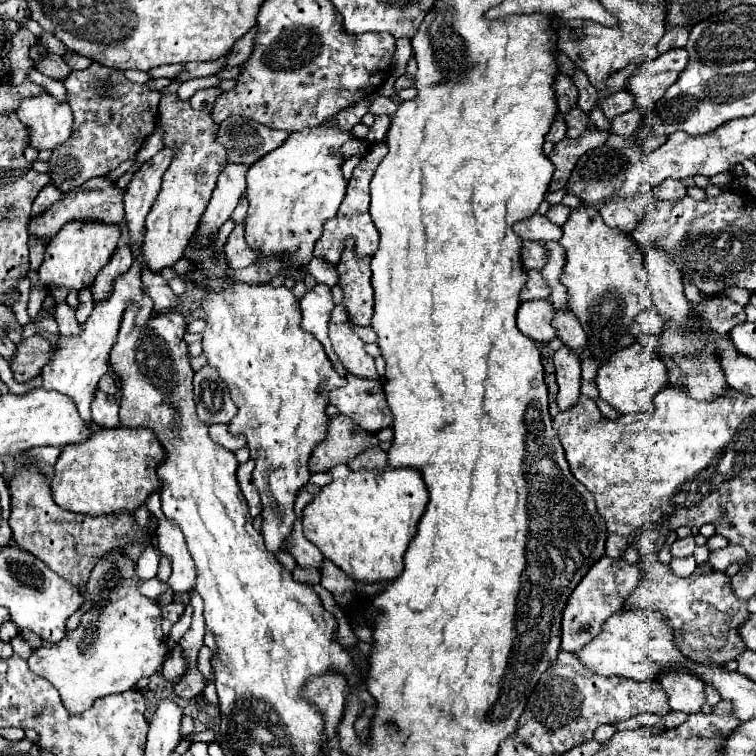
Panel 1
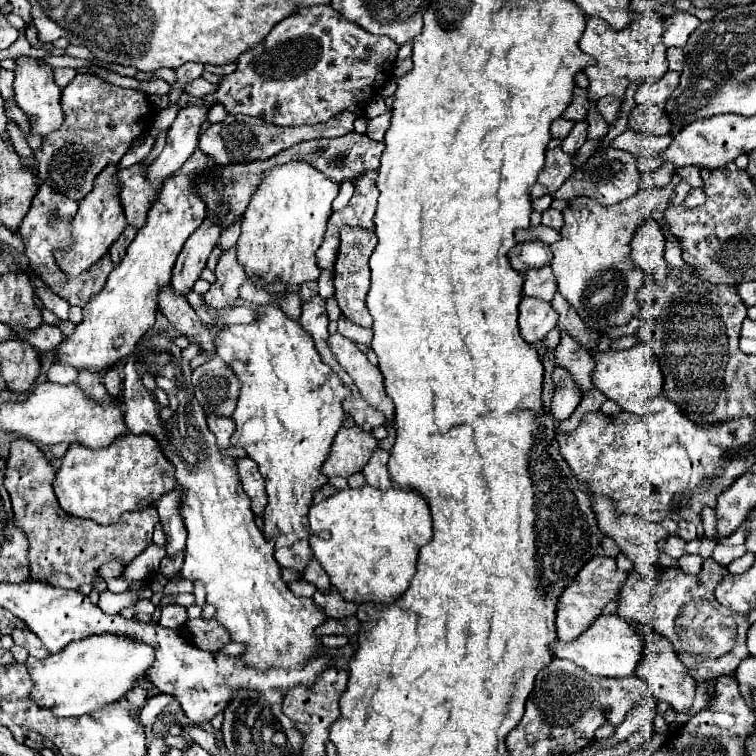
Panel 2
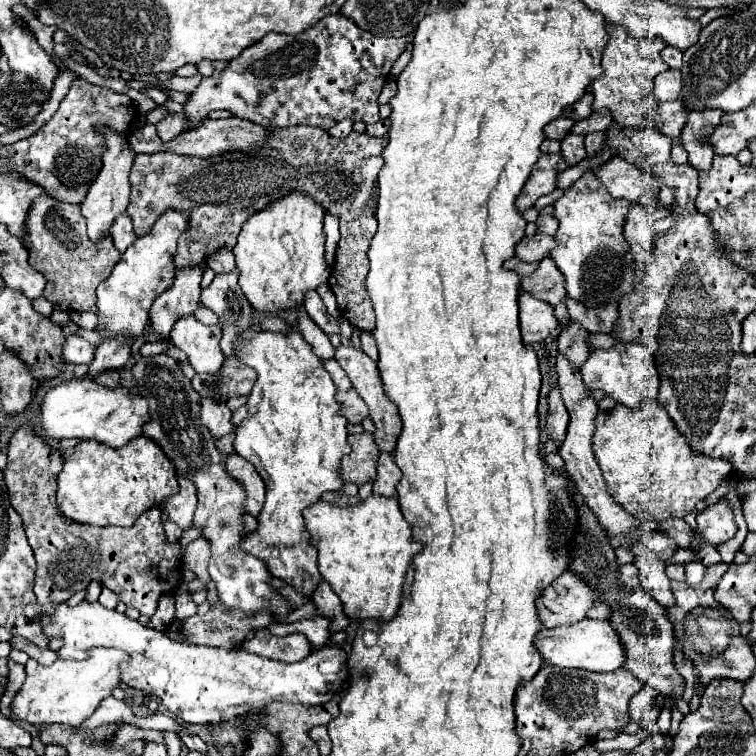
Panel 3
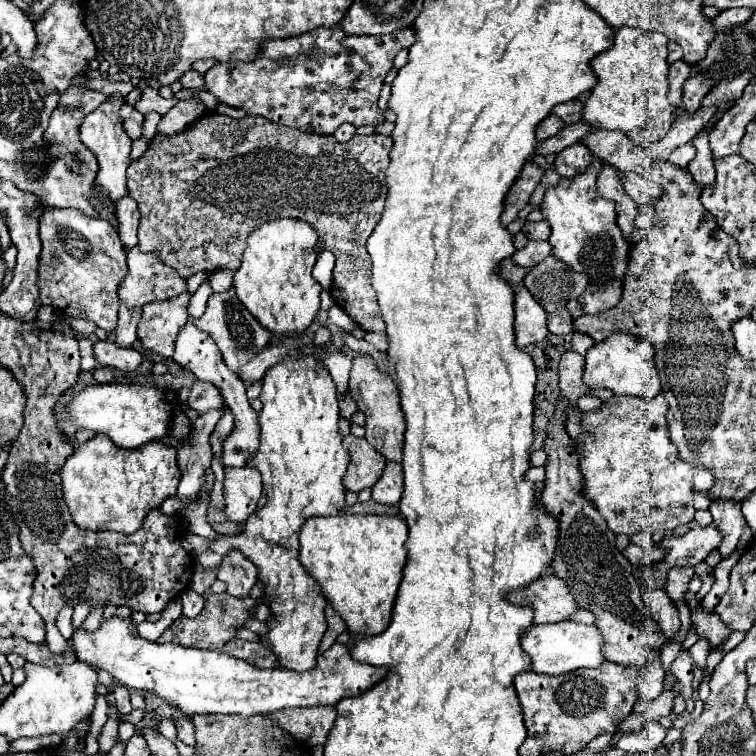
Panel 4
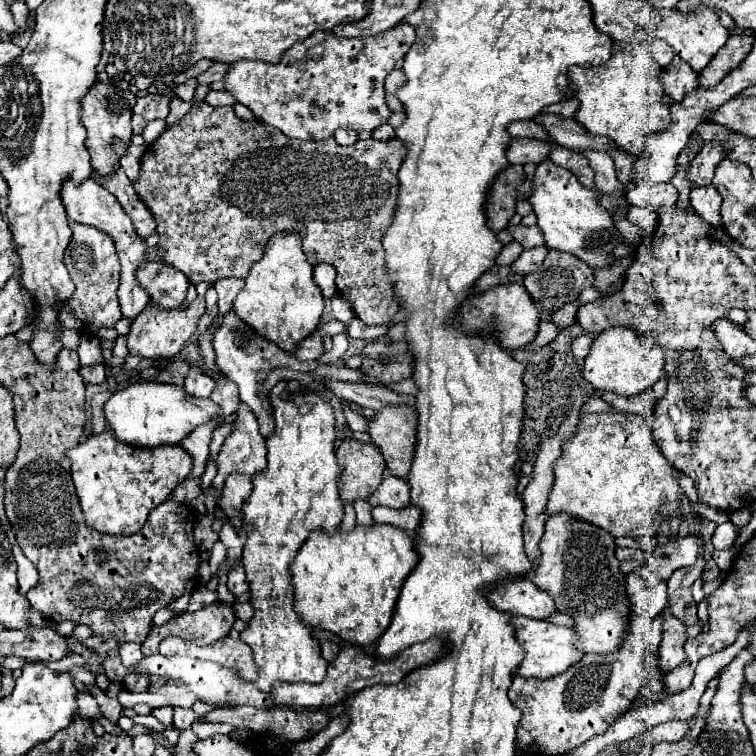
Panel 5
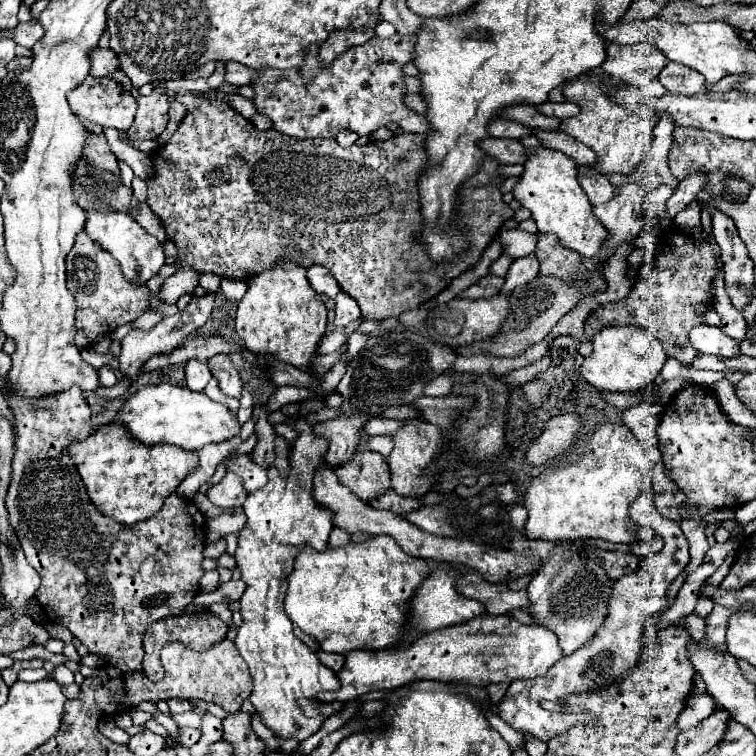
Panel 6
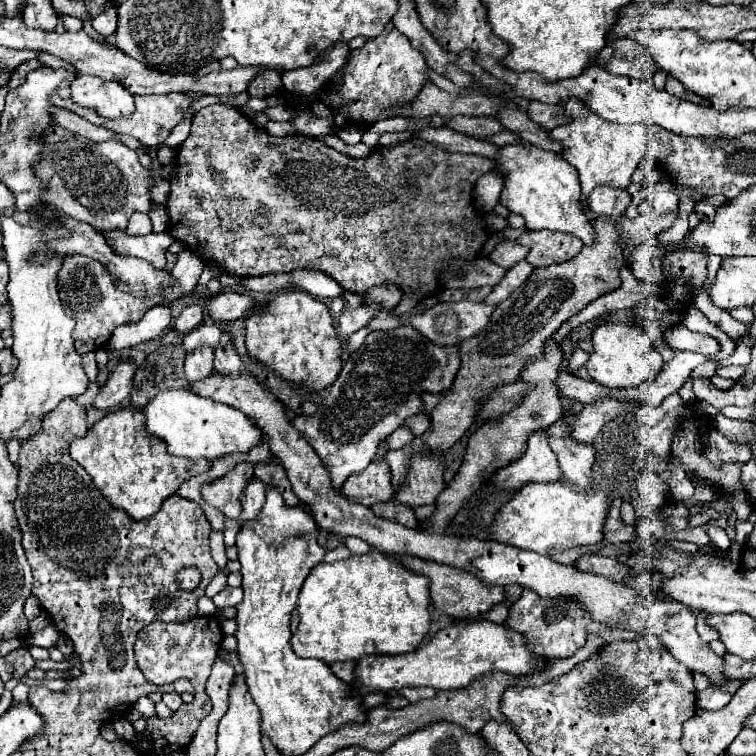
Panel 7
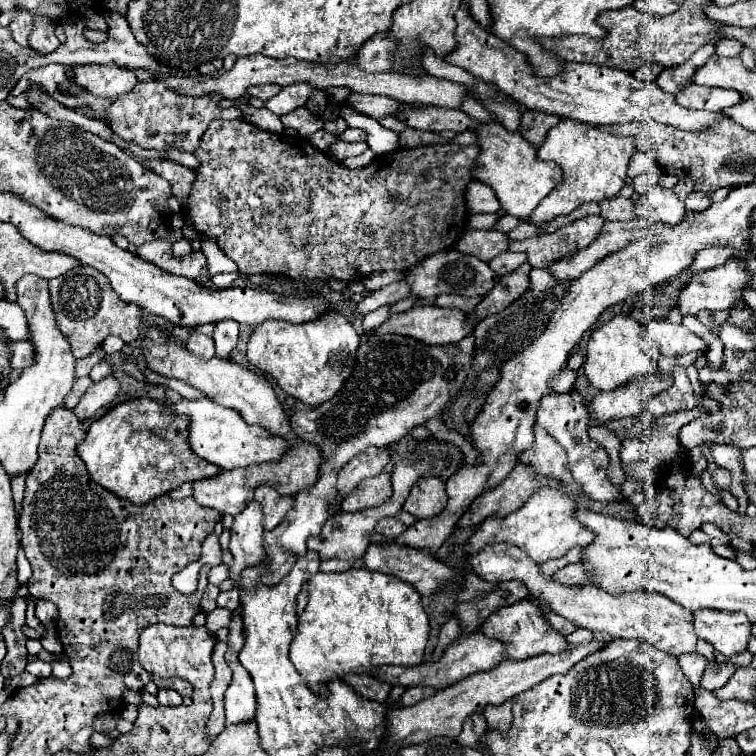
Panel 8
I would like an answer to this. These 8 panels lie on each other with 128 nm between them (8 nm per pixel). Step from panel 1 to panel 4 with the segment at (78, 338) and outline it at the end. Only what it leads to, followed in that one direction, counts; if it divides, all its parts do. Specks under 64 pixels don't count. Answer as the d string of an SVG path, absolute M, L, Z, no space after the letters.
M136 248L128 250L128 274L120 282L118 296L130 308L144 306L154 300L170 300L186 292L186 280L164 266L158 254L144 254Z

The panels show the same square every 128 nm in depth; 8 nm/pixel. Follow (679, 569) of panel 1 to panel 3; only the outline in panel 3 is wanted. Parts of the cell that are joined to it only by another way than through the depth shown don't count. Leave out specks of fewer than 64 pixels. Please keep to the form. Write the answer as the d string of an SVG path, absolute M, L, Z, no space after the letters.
M688 562L686 564L686 582L688 584L698 584L704 578L704 566L700 562Z

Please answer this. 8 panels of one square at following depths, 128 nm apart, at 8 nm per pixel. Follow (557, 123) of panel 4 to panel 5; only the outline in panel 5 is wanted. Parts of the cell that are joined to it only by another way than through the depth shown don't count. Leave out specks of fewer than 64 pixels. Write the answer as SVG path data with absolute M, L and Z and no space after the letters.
M532 120L512 122L506 130L508 130L510 136L516 136L516 138L536 138L536 140L544 140L544 138L548 138L546 130L544 130L540 124L532 122Z

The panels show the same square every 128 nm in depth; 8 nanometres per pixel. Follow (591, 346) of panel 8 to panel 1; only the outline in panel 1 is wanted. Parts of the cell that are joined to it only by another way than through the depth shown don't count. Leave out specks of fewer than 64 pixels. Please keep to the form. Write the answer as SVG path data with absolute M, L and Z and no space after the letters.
M632 344L612 354L610 360L598 368L596 386L600 390L600 398L622 414L652 412L654 396L658 394L658 390L668 386L668 370L656 350L642 344Z

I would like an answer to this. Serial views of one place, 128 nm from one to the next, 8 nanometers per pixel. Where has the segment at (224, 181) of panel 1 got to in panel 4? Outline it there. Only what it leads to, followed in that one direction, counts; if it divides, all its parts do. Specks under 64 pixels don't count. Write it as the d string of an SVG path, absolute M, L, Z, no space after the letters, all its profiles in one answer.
M182 294L166 302L150 302L150 306L142 308L138 340L146 352L160 354L162 358L172 356L178 330L182 330L188 320L188 302L190 296Z

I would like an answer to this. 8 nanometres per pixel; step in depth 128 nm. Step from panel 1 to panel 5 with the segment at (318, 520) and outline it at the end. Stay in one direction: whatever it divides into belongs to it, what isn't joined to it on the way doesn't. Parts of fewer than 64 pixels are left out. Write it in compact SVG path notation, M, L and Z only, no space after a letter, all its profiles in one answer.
M372 524L372 526L356 526L352 532L314 532L298 550L294 562L290 564L292 586L294 586L294 610L298 618L314 628L314 630L328 630L336 634L340 640L352 646L370 646L376 642L386 628L390 626L394 606L400 594L400 588L408 574L418 564L420 556L414 546L414 538L398 526L390 524Z

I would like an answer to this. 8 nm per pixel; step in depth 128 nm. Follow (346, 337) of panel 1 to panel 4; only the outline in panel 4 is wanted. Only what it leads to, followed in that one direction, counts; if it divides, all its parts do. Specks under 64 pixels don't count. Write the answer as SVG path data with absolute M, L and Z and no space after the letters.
M372 356L354 358L352 370L350 370L350 396L356 400L358 410L366 416L366 440L386 458L392 462L402 460L402 448L404 448L404 430L406 420L400 406L400 394L398 386L392 382L392 378L384 372L380 372L372 360Z

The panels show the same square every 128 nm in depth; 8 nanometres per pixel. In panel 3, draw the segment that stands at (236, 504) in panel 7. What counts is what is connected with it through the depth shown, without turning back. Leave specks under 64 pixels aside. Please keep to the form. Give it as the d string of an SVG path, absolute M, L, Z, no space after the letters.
M238 454L226 456L224 466L230 472L230 476L234 476L236 482L240 482L246 490L244 512L248 512L252 516L258 516L262 506L264 506L264 482L262 482L260 474L254 470L254 466L250 462L246 462Z

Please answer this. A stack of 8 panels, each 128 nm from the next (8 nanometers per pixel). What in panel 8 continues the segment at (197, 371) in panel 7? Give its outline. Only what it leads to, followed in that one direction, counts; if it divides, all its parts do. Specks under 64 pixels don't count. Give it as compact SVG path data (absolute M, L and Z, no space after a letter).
M192 332L186 338L186 348L190 352L194 352L194 354L200 354L202 358L212 358L214 356L214 340L212 340L212 336Z

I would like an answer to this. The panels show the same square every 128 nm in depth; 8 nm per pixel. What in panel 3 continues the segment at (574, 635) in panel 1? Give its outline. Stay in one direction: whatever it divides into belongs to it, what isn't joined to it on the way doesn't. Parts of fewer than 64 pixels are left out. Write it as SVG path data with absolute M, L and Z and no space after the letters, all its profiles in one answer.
M570 570L562 572L538 598L538 616L542 626L556 628L586 618L598 594Z

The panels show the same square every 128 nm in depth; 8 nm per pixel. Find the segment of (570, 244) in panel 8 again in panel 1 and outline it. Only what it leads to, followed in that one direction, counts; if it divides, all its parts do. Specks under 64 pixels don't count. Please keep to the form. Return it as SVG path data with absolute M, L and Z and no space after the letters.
M528 270L528 282L520 292L520 300L536 300L536 298L548 298L550 296L550 288L544 282L542 274L538 270Z

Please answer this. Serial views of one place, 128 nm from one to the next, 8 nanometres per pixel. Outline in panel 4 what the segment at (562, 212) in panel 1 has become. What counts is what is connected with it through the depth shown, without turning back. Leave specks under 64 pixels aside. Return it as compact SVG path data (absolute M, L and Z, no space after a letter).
M544 220L542 222L526 222L522 226L522 232L528 240L548 240L550 226Z

